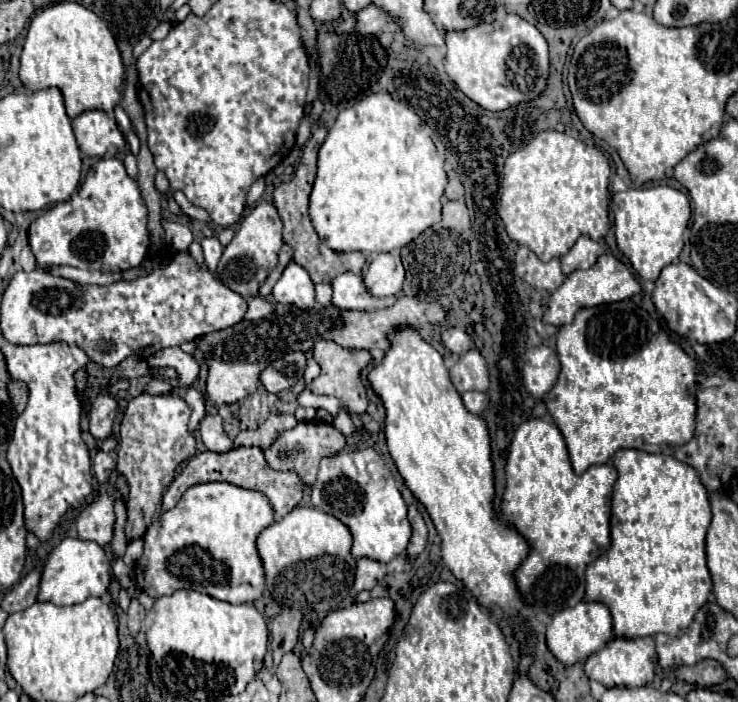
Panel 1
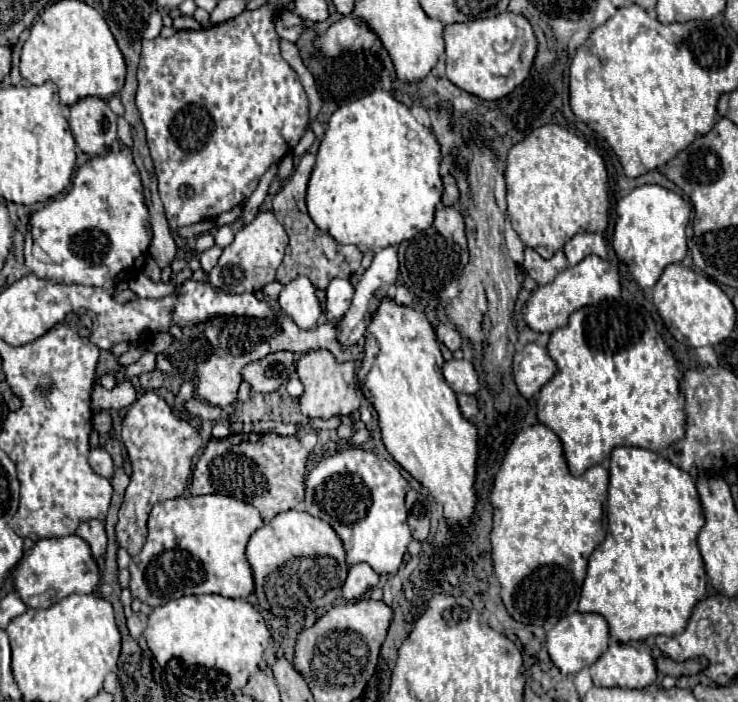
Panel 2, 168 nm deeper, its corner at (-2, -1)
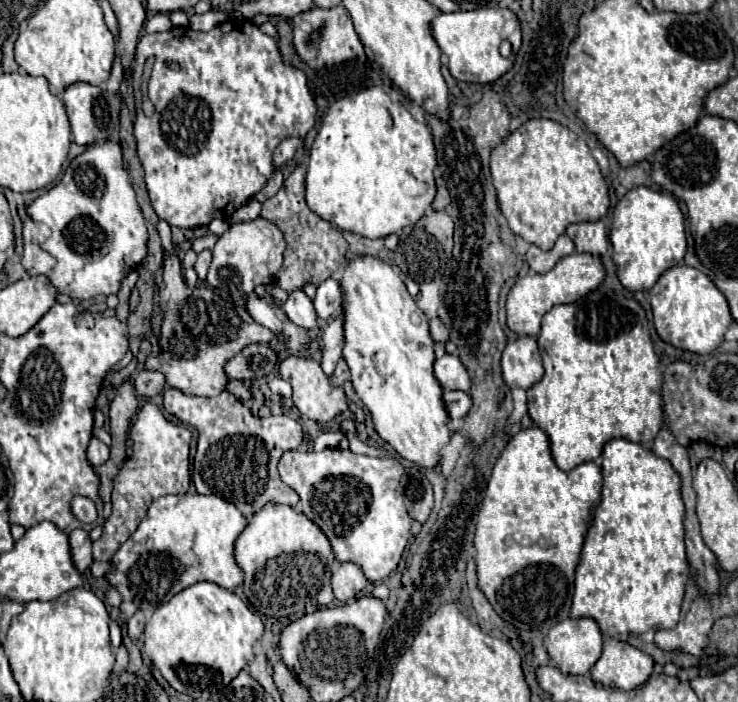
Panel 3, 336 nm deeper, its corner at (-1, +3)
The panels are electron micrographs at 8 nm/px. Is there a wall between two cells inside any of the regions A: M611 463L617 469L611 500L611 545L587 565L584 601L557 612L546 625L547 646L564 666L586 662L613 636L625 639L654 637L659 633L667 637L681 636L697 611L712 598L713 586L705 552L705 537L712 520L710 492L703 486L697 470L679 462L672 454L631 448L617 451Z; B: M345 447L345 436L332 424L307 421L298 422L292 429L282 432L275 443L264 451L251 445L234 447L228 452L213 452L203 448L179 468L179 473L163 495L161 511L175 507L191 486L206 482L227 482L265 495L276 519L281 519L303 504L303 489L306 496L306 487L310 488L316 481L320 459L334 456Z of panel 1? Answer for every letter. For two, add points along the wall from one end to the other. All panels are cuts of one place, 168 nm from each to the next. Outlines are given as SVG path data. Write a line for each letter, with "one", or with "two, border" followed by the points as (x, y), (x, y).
A: two, border (584, 601), (600, 601), (606, 607), (612, 619), (613, 635)
B: two, border (264, 451), (265, 461), (272, 468), (277, 470), (291, 469), (306, 486)

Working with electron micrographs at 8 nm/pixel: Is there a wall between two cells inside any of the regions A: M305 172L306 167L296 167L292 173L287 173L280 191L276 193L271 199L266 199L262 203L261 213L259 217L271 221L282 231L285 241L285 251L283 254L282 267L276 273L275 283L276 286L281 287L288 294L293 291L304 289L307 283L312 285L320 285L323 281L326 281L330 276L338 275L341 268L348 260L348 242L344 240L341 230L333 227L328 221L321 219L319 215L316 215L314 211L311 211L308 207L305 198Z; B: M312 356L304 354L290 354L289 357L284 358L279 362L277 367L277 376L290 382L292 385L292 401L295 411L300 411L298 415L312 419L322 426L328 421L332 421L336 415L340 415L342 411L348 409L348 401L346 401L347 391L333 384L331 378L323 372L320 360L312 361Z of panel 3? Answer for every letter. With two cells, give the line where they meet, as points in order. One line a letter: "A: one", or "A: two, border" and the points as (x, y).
A: one
B: one

